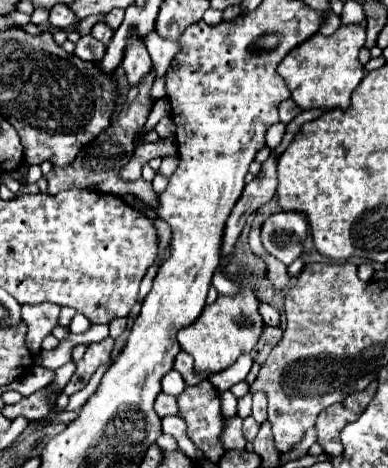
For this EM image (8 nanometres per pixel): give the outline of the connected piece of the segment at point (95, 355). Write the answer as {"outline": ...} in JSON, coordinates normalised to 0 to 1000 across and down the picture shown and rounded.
{"outline":[[[271,722],[265,731],[250,731],[250,735],[229,735],[224,739],[224,752],[219,761],[193,778],[198,791],[193,799],[183,803],[178,821],[168,825],[168,842],[173,846],[188,846],[193,838],[204,838],[235,808],[235,799],[260,782],[268,774],[276,774],[286,765],[286,752],[291,752],[291,722]]]}

